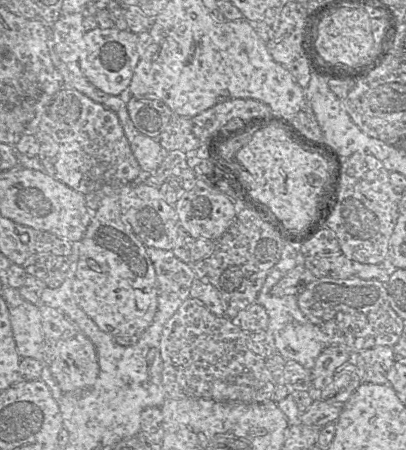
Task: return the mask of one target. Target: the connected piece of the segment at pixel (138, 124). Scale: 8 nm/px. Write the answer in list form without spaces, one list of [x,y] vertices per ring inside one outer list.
[[[131,96],[126,103],[126,108],[134,127],[152,139],[158,138],[175,116],[159,98]]]

